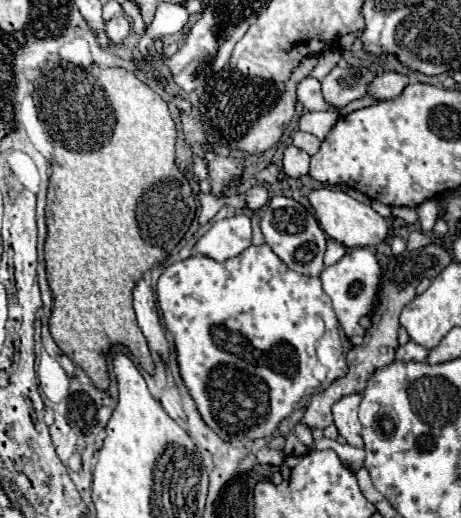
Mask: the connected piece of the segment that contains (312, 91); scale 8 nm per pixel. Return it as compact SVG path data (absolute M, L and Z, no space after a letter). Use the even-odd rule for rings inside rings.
M312 76L304 78L298 84L298 100L304 104L306 110L336 110L334 106L328 106L328 102L324 102L324 96L320 94L320 82Z

